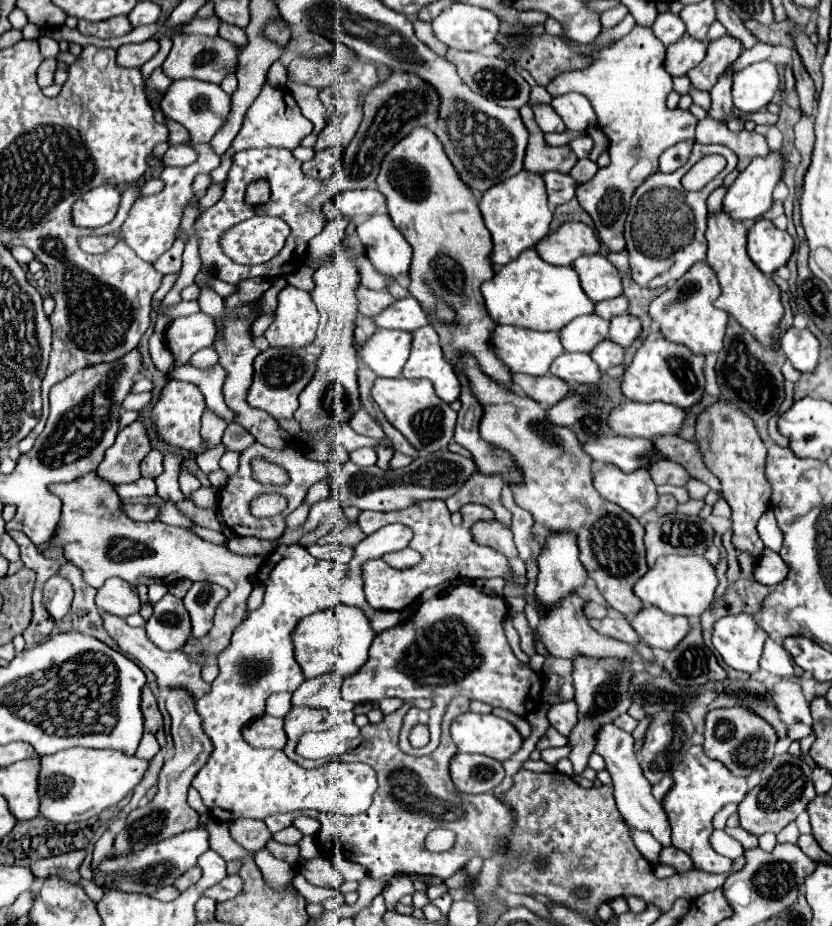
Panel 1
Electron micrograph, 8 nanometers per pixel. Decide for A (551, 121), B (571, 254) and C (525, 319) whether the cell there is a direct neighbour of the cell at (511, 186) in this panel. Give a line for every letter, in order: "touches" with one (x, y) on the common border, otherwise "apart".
A: apart
B: touches (542, 238)
C: touches (515, 259)

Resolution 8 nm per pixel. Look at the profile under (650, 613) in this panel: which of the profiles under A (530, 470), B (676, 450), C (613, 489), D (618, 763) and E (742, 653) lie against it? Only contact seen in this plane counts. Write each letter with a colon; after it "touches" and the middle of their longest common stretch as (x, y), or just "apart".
A: touches (637, 613)
B: apart
C: apart
D: apart
E: apart

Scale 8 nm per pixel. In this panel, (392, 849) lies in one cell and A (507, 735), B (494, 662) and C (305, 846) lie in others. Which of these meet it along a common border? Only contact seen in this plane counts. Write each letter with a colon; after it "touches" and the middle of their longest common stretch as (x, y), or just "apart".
A: touches (449, 729)
B: touches (455, 697)
C: touches (318, 846)

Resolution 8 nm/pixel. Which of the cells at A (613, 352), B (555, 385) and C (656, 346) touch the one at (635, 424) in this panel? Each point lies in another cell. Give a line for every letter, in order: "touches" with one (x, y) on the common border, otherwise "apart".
A: apart
B: apart
C: touches (656, 400)

